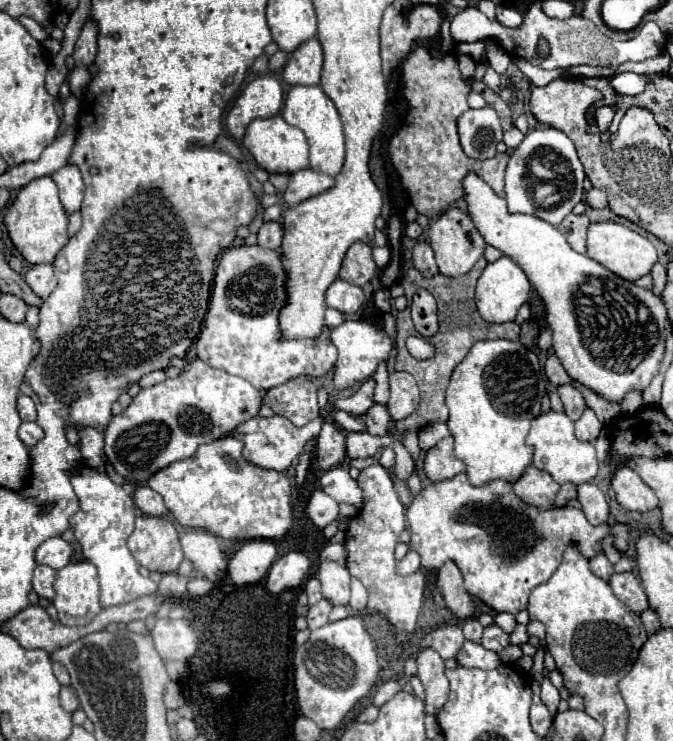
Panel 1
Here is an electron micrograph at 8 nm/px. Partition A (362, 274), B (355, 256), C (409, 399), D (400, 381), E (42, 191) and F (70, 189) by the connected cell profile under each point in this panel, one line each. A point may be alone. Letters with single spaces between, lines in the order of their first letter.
A B
C D
E
F

